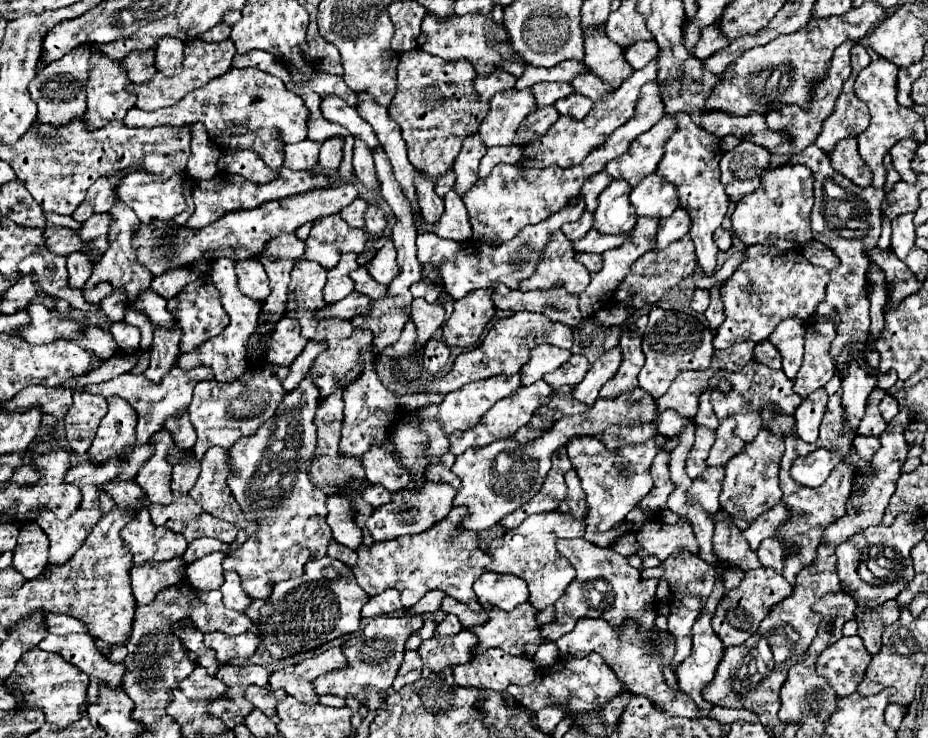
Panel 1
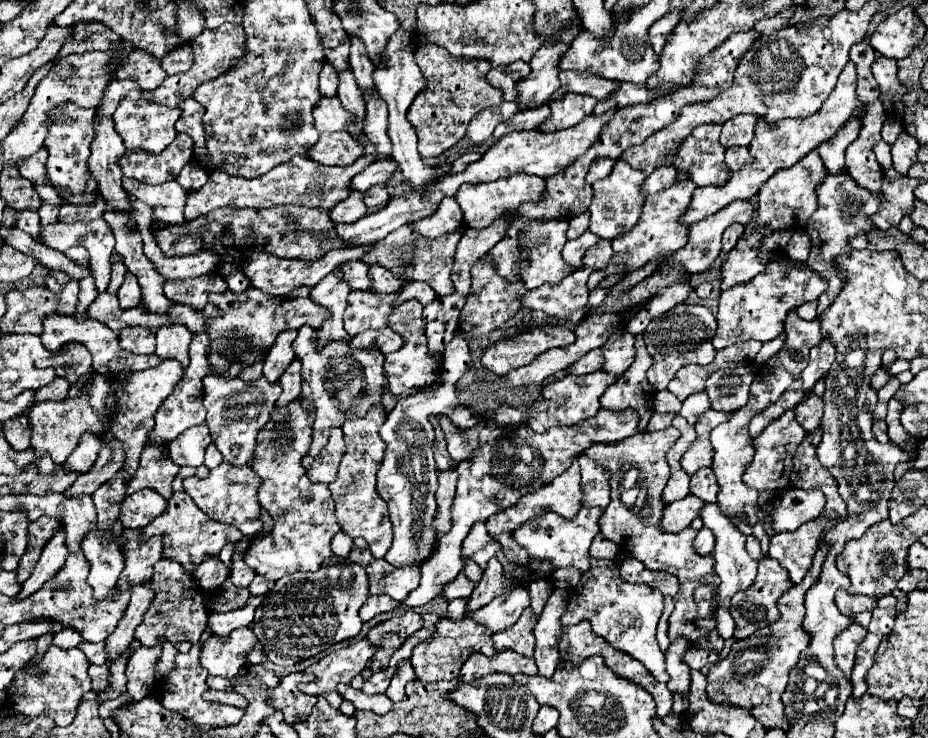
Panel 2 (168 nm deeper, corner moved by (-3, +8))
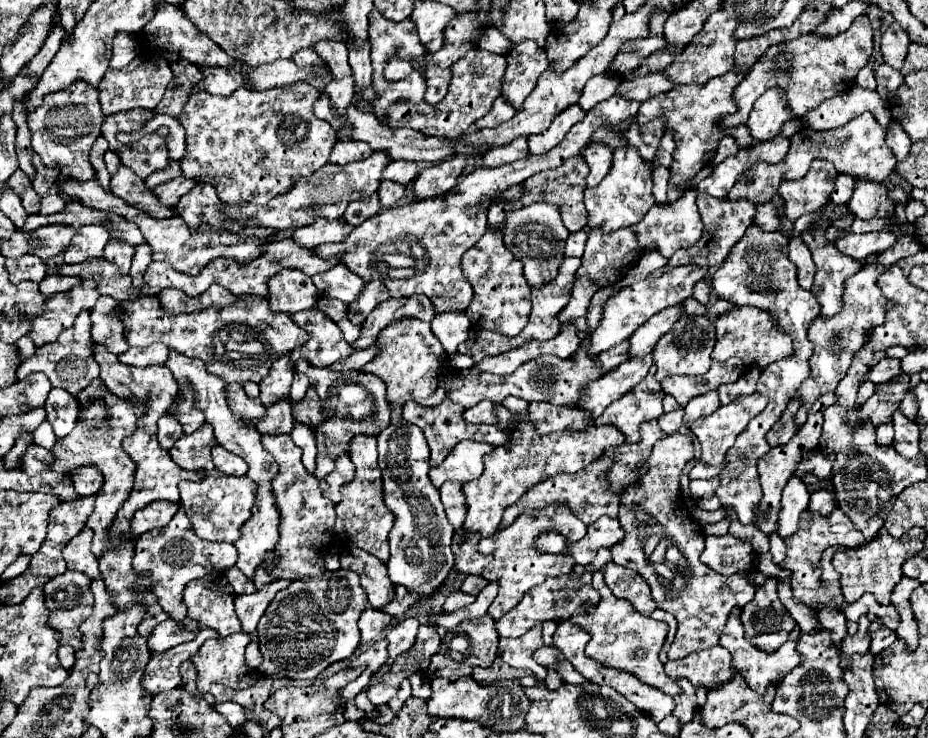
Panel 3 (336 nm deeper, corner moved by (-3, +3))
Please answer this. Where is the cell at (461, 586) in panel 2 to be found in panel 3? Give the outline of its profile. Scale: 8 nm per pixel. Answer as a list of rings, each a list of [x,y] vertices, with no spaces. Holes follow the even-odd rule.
[[[468,575],[468,577],[466,577],[466,581],[462,583],[462,587],[460,587],[460,589],[462,589],[464,593],[478,595],[478,593],[480,593],[486,585],[488,585],[488,581],[486,581],[484,577],[480,577],[480,575]]]

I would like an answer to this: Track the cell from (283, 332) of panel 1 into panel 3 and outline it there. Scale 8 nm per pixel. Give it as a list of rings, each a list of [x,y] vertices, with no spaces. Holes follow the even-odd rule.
[[[280,357],[270,369],[270,375],[260,383],[260,401],[262,405],[272,405],[276,401],[290,397],[290,385],[292,385],[294,369],[288,365],[288,357]]]

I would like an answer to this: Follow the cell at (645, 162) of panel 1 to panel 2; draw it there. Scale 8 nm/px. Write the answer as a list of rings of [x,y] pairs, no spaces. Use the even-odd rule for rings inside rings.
[[[866,2],[858,12],[844,8],[834,16],[822,16],[806,24],[794,24],[792,28],[784,28],[784,32],[776,32],[772,36],[760,36],[760,40],[756,40],[752,48],[740,58],[734,72],[734,82],[726,92],[708,102],[684,106],[680,116],[672,124],[654,132],[642,144],[628,148],[620,156],[620,160],[628,162],[634,170],[650,176],[658,166],[668,164],[668,156],[672,164],[676,144],[680,144],[680,140],[700,124],[724,124],[736,114],[764,116],[770,124],[780,118],[812,116],[832,94],[836,80],[844,64],[848,62],[848,50],[852,48],[852,44],[864,40],[868,24],[878,10],[878,2]]]

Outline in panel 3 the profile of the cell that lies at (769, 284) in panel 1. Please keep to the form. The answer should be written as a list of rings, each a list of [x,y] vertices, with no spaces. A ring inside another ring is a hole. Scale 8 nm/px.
[[[738,307],[732,313],[718,317],[714,325],[716,325],[716,347],[712,351],[712,359],[716,361],[738,357],[746,365],[758,365],[760,369],[764,369],[770,363],[792,355],[792,339],[786,333],[780,333],[774,321],[770,321],[770,315],[762,313],[756,307]]]

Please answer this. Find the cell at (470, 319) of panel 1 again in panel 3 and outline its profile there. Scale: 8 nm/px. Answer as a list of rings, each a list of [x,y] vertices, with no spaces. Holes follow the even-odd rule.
[[[488,227],[486,233],[480,237],[480,241],[462,255],[462,269],[474,287],[472,305],[466,309],[472,325],[490,329],[490,331],[500,331],[508,337],[520,333],[526,327],[530,317],[532,289],[524,281],[520,261],[516,261],[512,253],[508,253],[508,249],[504,247],[500,231],[494,231],[492,227]]]

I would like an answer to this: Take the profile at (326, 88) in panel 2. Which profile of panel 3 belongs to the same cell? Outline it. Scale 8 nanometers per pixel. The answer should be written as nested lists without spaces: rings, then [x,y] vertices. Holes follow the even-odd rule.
[[[300,49],[300,51],[296,51],[294,55],[292,55],[292,61],[296,63],[296,65],[300,65],[300,63],[318,63],[318,65],[322,65],[324,61],[318,57],[318,53],[314,53],[314,49]]]

